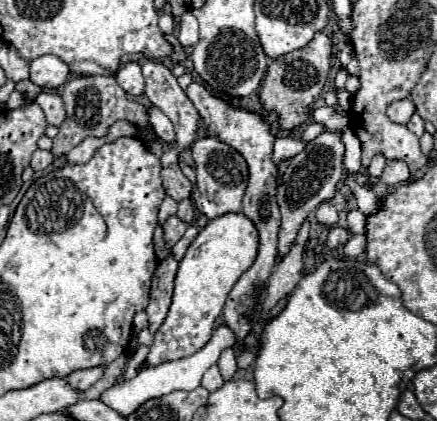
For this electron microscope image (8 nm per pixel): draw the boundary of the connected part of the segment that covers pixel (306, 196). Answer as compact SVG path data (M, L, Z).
M325 130L315 140L307 142L305 148L287 162L287 170L281 172L281 180L277 186L277 204L281 212L277 252L281 258L289 254L295 236L303 220L309 216L309 212L315 210L321 202L331 200L335 196L337 182L343 176L343 156L345 156L345 144L341 140L341 132Z

